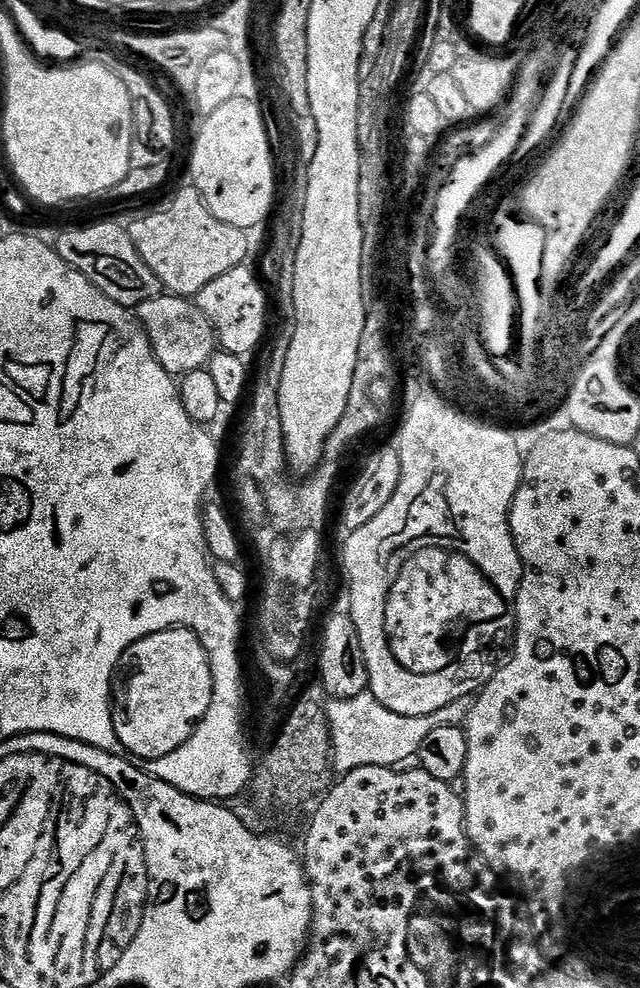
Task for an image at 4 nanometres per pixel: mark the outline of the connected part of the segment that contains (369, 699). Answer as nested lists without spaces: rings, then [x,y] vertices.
[[[371,691],[345,700],[329,699],[326,707],[332,735],[332,768],[340,774],[366,766],[391,768],[402,758],[419,757],[422,741],[438,730],[436,720],[441,716],[438,712],[429,716],[394,714],[394,710],[386,710],[382,702],[375,700]]]

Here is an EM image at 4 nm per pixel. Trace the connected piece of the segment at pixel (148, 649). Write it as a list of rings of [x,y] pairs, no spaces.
[[[167,628],[134,642],[112,678],[112,725],[121,749],[140,762],[174,754],[210,710],[213,694],[208,651],[190,629]]]

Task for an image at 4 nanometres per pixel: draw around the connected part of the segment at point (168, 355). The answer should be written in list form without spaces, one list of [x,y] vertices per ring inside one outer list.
[[[161,294],[136,305],[134,315],[144,327],[158,362],[173,378],[182,378],[199,368],[207,369],[208,359],[218,350],[216,331],[191,299]]]

